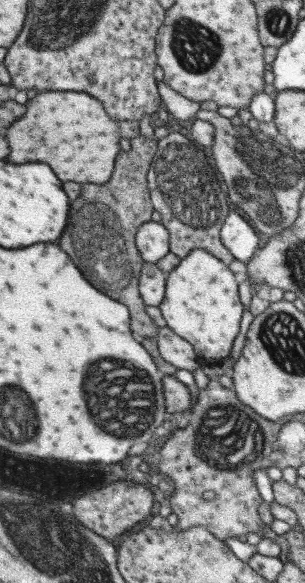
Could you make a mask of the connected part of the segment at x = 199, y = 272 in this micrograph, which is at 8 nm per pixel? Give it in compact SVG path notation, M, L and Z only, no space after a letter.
M195 248L166 274L164 296L158 308L166 326L190 343L196 354L223 360L239 333L239 319L244 311L237 297L237 285L233 273L220 259Z

